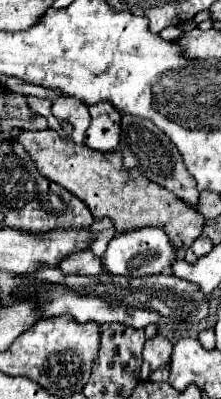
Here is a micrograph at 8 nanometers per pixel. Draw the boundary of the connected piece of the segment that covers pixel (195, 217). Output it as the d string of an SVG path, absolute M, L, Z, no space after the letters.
M54 129L24 131L16 139L26 147L26 151L30 151L32 159L38 165L38 171L44 177L56 181L78 199L82 199L90 207L96 221L110 217L118 233L142 227L160 227L178 251L186 251L190 243L194 243L194 239L202 233L204 215L174 193L158 187L156 183L150 183L150 179L146 179L140 171L124 169L120 151L100 153L86 145L76 145L74 141L60 137Z

